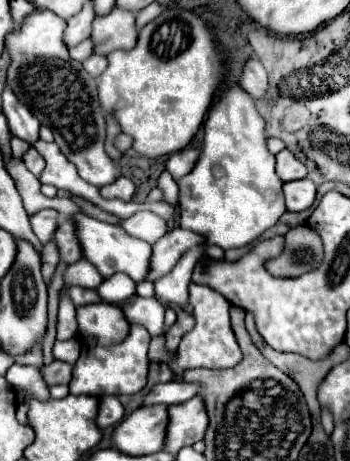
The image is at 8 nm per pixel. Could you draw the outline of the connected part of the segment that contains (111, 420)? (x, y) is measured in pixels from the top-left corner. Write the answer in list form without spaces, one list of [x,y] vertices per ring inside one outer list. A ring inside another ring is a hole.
[[[100,396],[100,408],[98,408],[98,426],[110,428],[116,426],[124,418],[124,408],[116,396]]]

